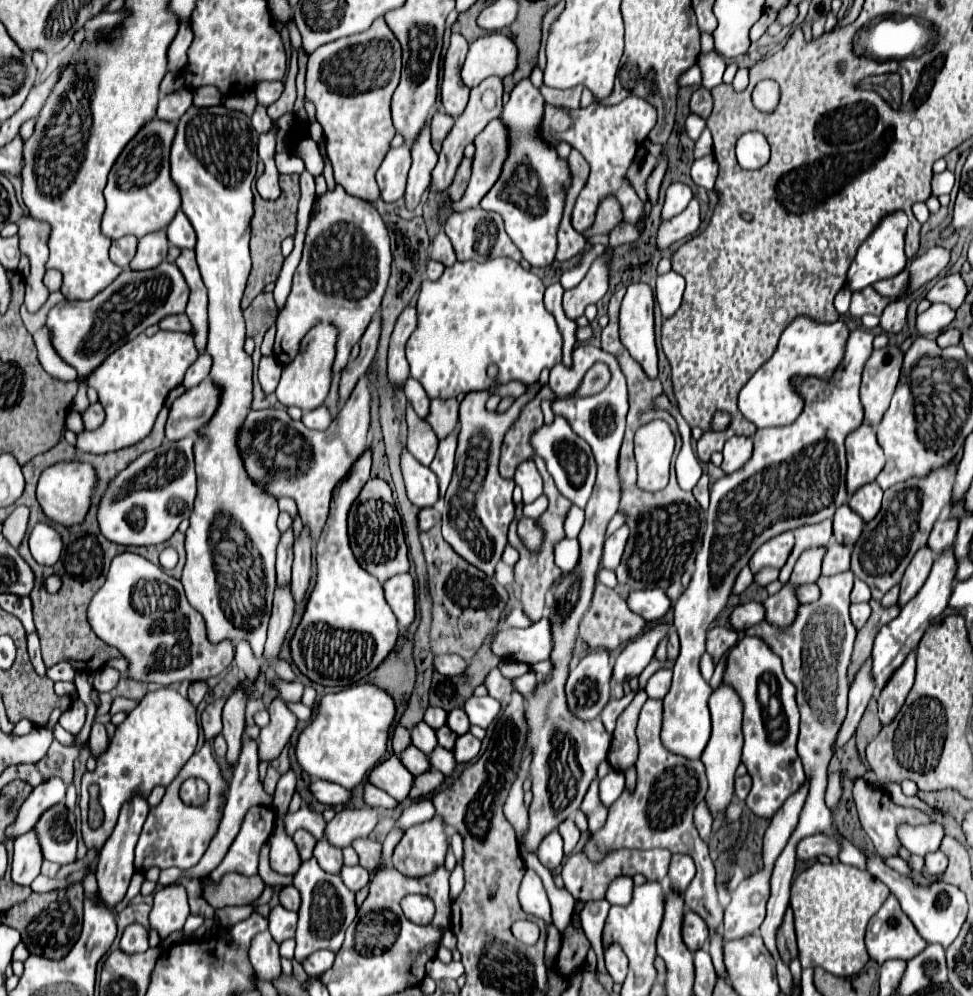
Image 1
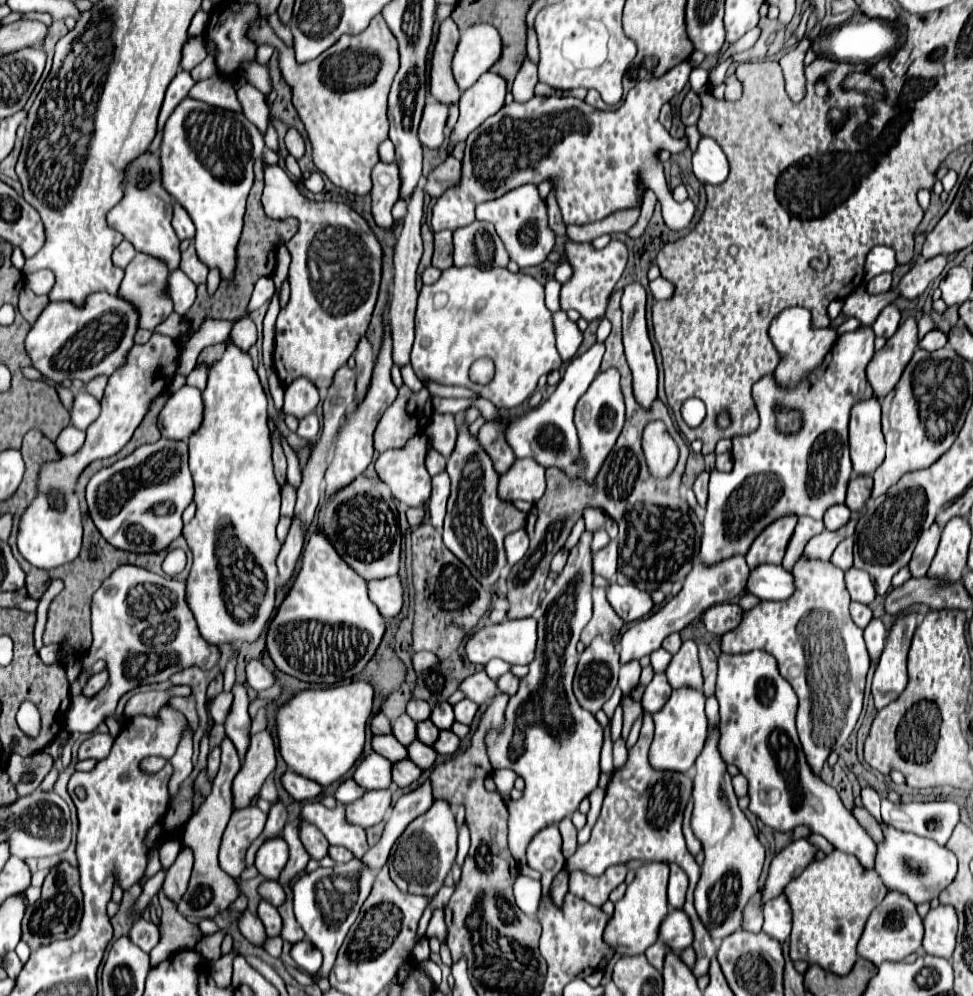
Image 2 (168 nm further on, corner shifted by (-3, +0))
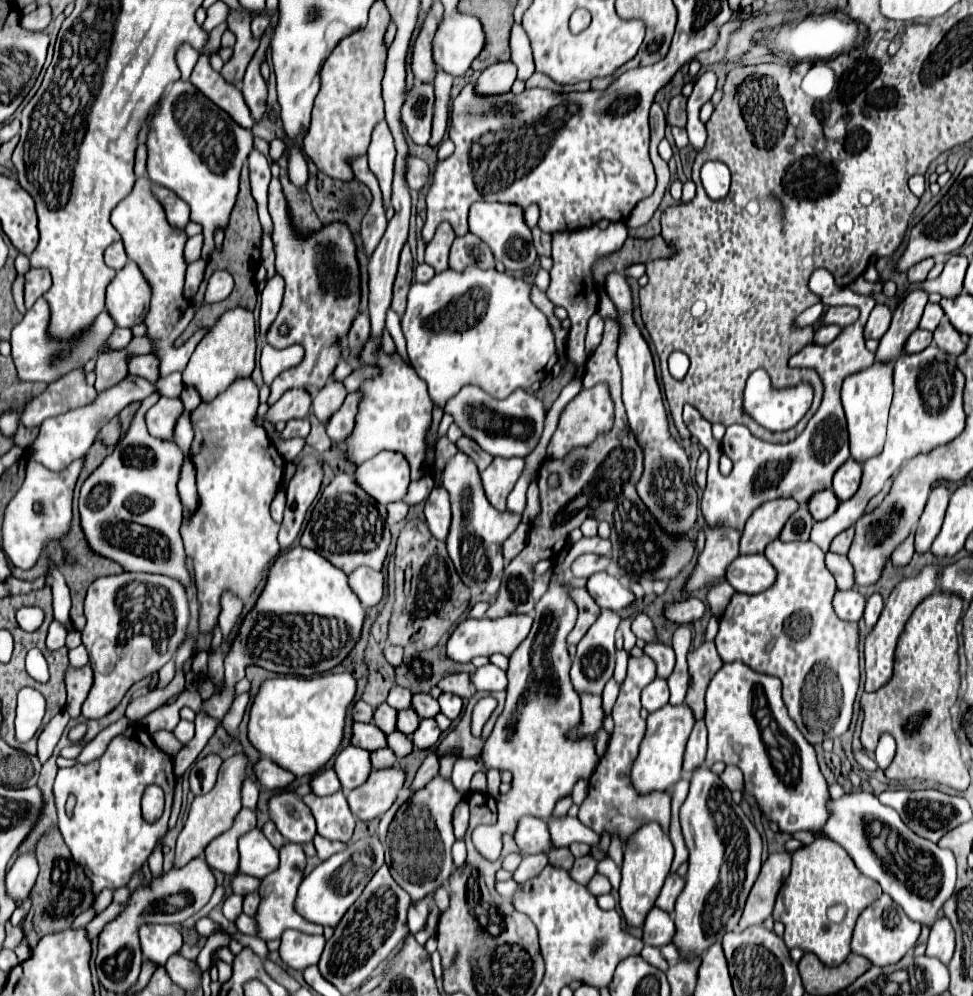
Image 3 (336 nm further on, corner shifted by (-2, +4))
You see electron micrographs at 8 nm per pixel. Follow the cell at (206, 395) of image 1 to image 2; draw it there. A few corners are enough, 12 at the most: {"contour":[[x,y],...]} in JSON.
{"contour":[[197,388],[173,392],[161,410],[161,436],[187,440],[203,418]]}

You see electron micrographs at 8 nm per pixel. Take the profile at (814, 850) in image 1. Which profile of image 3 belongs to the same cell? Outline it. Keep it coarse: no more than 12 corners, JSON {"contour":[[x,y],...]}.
{"contour":[[792,854],[768,856],[746,900],[740,930],[762,924],[792,868]]}

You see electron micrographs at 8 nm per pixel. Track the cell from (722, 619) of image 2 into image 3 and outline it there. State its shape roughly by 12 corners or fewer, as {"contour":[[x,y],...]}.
{"contour":[[698,598],[666,606],[666,618],[678,624],[700,620],[708,606]]}

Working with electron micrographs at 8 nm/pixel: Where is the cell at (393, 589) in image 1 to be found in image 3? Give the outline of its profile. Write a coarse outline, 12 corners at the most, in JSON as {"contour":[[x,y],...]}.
{"contour":[[362,566],[348,580],[366,610],[384,598],[384,574]]}

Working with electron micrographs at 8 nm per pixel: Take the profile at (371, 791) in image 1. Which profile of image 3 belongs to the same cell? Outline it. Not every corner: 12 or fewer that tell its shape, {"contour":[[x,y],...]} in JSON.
{"contour":[[328,766],[316,774],[310,786],[318,796],[342,790],[336,772]]}

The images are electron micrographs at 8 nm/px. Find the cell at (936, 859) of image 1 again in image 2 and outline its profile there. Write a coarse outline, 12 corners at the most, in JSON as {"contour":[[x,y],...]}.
{"contour":[[879,822],[873,870],[913,904],[957,874],[951,850]]}

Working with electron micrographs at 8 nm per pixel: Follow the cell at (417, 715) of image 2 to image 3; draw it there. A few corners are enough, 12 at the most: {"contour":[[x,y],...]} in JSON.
{"contour":[[394,686],[388,704],[396,710],[412,708],[412,692]]}

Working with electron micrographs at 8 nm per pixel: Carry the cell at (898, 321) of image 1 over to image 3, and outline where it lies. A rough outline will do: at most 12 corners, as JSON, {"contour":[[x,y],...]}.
{"contour":[[876,304],[864,336],[880,340],[890,328],[892,310]]}

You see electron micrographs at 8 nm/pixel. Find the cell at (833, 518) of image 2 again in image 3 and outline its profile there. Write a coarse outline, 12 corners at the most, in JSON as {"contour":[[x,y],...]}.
{"contour":[[832,490],[812,498],[814,520],[826,520],[836,512],[838,498]]}

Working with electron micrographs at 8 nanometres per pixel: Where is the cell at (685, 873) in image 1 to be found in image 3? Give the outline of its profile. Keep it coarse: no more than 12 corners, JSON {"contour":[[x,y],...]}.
{"contour":[[668,874],[656,906],[674,914],[676,898],[684,890],[684,878]]}

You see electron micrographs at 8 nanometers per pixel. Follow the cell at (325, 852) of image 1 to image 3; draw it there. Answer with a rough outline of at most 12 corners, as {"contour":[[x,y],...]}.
{"contour":[[294,792],[272,796],[268,814],[290,842],[316,836],[312,812]]}

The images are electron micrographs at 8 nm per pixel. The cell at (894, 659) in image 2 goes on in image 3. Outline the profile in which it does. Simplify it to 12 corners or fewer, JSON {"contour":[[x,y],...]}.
{"contour":[[926,566],[890,594],[866,636],[866,692],[894,674],[894,652],[914,608],[936,590]]}

